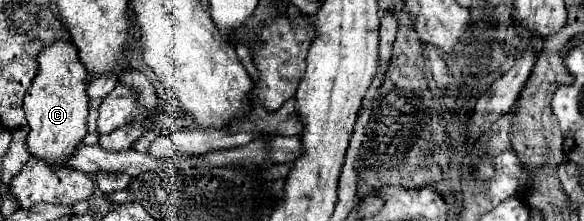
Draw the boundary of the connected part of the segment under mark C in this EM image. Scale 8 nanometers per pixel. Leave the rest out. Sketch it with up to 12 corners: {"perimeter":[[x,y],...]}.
{"perimeter":[[70,41],[40,53],[26,147],[66,167],[86,135],[86,71]]}

